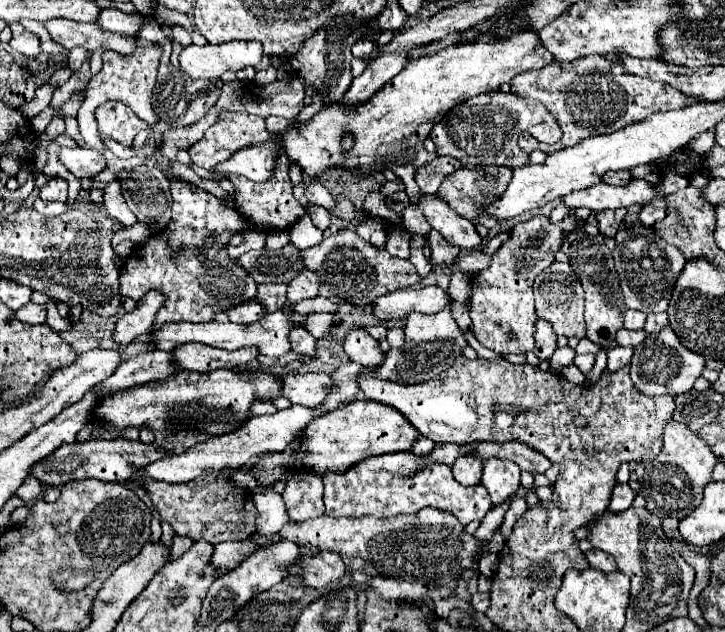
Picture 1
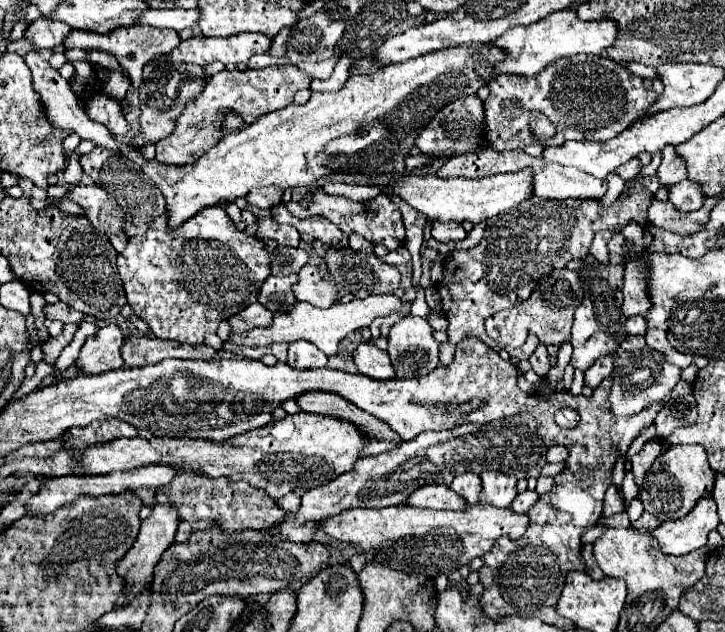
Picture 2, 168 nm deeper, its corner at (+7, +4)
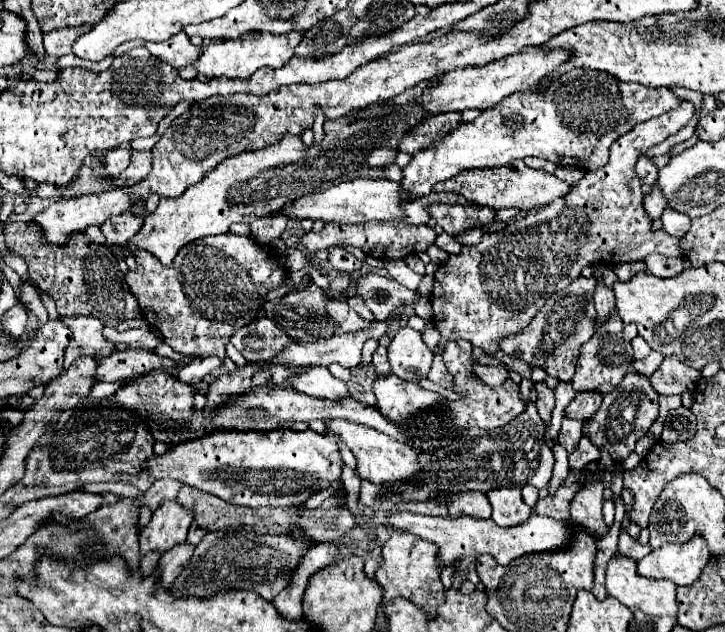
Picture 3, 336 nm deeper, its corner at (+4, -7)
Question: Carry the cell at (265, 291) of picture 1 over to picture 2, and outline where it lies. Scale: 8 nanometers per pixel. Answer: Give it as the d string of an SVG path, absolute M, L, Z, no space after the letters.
M297 274L293 276L269 276L259 292L259 302L271 312L287 312L291 310L297 300L291 292L293 284L297 282Z

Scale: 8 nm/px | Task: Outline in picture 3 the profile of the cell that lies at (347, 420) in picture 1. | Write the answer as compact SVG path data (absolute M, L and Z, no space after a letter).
M276 429L216 431L204 439L172 445L164 455L150 457L142 471L154 479L176 479L234 505L298 507L310 495L340 481L342 465L336 441L312 429Z

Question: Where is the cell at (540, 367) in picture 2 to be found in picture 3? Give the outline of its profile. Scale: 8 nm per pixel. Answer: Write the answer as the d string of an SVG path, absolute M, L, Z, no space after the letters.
M536 381L534 383L534 389L538 393L536 397L536 407L538 407L538 413L544 421L550 419L550 413L554 409L554 391L544 383L544 381Z

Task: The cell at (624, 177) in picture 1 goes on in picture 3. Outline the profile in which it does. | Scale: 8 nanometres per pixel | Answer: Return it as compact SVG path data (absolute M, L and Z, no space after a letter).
M640 157L636 163L636 175L642 183L654 185L658 179L658 167L648 159L648 157Z

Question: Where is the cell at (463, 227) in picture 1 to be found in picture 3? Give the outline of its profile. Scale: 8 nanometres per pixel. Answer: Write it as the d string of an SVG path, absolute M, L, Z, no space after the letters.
M442 233L442 235L438 235L436 237L436 241L434 241L440 249L444 249L444 251L448 251L448 253L460 253L460 249L462 249L462 245L452 237L452 235L448 235L448 233Z

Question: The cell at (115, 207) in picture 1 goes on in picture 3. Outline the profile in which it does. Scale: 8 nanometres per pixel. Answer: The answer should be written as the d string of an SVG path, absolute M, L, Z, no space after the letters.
M122 213L122 215L114 215L110 217L106 223L102 223L102 233L106 237L106 245L108 247L120 247L124 245L130 237L134 237L142 227L142 219L134 217L130 213Z

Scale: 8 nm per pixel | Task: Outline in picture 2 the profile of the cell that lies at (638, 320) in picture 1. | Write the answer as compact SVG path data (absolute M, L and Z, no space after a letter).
M641 316L629 318L627 324L625 324L625 330L627 330L629 336L645 336L645 332L647 332L647 322L645 322L645 318L641 318Z

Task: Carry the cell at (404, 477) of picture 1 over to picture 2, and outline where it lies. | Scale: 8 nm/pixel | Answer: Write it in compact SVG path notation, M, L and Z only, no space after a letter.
M427 484L415 490L409 500L409 506L421 506L421 508L433 508L433 510L461 510L467 506L467 502L451 492L443 484Z

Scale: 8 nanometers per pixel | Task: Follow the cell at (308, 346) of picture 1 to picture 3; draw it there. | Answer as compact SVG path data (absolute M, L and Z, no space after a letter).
M270 365L272 371L272 381L278 385L290 383L290 387L294 387L300 393L312 395L312 397L320 397L320 399L342 399L348 397L348 387L344 381L332 377L332 373L328 371L328 367L322 365L308 365L304 371L294 373L292 369L286 371L284 367L274 367Z

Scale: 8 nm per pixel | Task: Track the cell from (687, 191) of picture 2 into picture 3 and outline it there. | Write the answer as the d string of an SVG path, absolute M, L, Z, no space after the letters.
M670 207L664 209L660 219L662 219L662 229L674 237L684 237L690 227L690 217L684 213L680 215L680 211L674 211Z

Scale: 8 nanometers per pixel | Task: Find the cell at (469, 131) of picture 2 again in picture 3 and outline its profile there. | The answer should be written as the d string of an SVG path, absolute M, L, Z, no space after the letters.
M458 111L434 115L434 117L426 119L424 123L420 123L420 127L412 129L412 133L408 133L404 137L404 143L400 143L400 151L414 155L420 149L430 147L432 143L438 143L440 139L444 139L444 135L452 133L460 125L462 125L462 113L458 113Z

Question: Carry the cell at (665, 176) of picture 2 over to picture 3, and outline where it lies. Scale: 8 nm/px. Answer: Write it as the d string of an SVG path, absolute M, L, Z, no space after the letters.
M652 185L650 195L644 197L644 207L646 207L646 211L648 211L648 217L650 217L652 221L658 219L658 217L662 215L662 211L666 209L666 205L668 205L668 201L666 201L662 189L660 189L658 185Z

